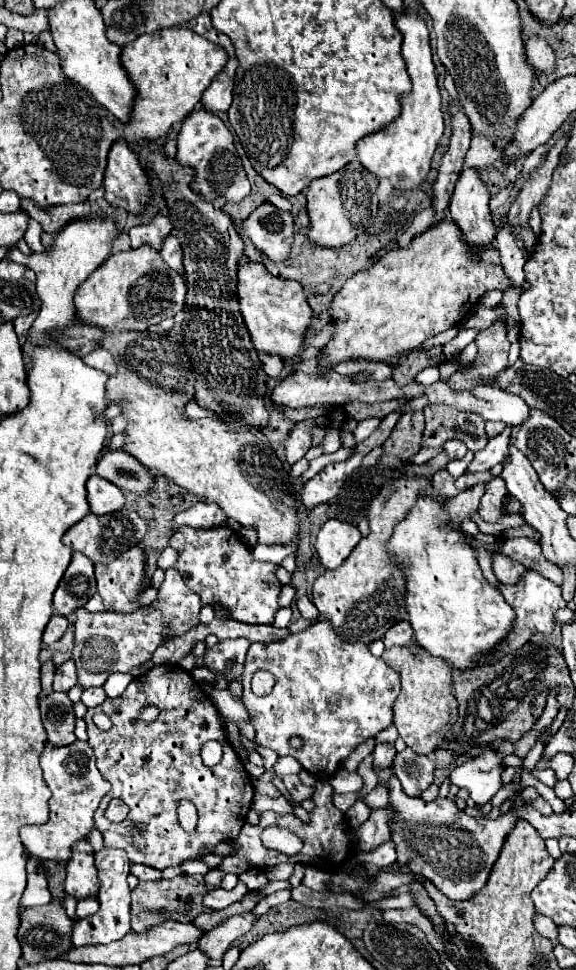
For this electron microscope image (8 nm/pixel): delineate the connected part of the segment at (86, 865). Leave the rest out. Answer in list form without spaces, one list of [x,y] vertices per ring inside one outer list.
[[[81,841],[77,849],[73,851],[73,857],[69,859],[67,865],[67,881],[65,881],[65,891],[79,899],[95,897],[99,893],[99,877],[97,877],[97,867],[93,859],[93,849],[89,841]]]

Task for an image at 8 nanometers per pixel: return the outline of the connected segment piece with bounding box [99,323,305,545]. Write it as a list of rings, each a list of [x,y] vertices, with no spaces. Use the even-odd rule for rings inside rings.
[[[175,323],[173,329],[165,333],[151,331],[113,331],[105,333],[99,339],[99,345],[107,349],[117,363],[117,375],[111,375],[107,381],[105,399],[109,405],[119,405],[121,415],[127,421],[125,427],[125,445],[123,449],[139,459],[145,467],[153,469],[157,475],[173,479],[177,485],[189,493],[207,497],[215,501],[223,513],[235,519],[239,525],[257,527],[259,543],[289,543],[291,539],[301,539],[299,521],[305,513],[297,513],[299,489],[289,479],[289,469],[275,455],[267,437],[261,433],[241,433],[229,431],[219,419],[189,419],[185,417],[185,405],[195,395],[195,377],[191,367],[191,357],[185,349],[185,335],[181,323]]]

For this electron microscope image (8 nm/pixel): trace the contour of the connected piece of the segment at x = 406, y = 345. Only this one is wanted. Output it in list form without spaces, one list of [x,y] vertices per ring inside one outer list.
[[[441,221],[441,225],[433,225],[423,235],[413,237],[407,249],[393,249],[383,255],[373,267],[355,273],[347,283],[335,293],[333,303],[329,307],[329,317],[335,325],[331,341],[321,349],[317,371],[327,371],[339,365],[341,361],[381,361],[391,363],[401,353],[417,349],[425,339],[435,337],[437,333],[455,327],[461,323],[469,311],[479,303],[481,295],[489,289],[509,289],[513,283],[505,275],[497,249],[489,247],[479,253],[469,253],[465,243],[461,243],[461,233],[455,229],[451,221]]]

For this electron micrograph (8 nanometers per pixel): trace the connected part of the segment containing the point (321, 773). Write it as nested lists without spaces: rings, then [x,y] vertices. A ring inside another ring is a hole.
[[[321,621],[283,641],[249,647],[243,703],[253,717],[259,745],[273,749],[281,757],[295,757],[305,771],[319,781],[327,781],[357,745],[391,725],[391,707],[399,689],[397,671],[373,657],[365,643],[349,645],[333,633],[329,621]],[[259,669],[275,675],[275,687],[265,697],[257,697],[251,691],[251,677]],[[291,737],[299,737],[303,745],[299,749],[291,747]]]

